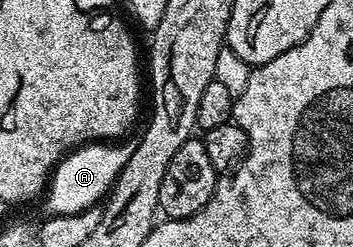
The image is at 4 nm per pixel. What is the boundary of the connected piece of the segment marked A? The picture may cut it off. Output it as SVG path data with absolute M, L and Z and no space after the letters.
M130 136L118 143L91 141L79 148L71 149L51 175L44 196L47 208L45 211L53 216L76 214L101 203L114 187L119 174L138 148L139 142L139 137Z

